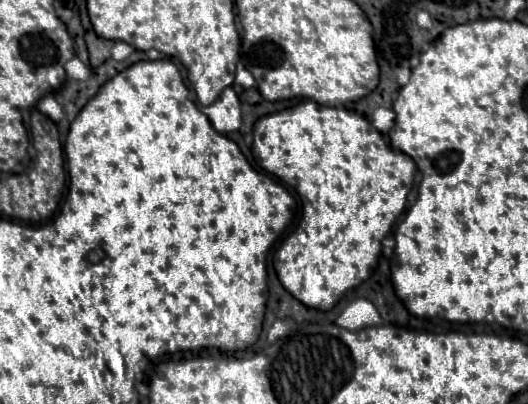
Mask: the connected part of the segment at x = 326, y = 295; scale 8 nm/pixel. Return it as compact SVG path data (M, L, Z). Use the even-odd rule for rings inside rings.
M301 101L291 109L261 117L255 123L253 135L253 153L259 165L285 185L295 187L303 203L303 221L275 253L279 281L303 305L329 311L347 289L361 285L377 265L381 241L405 209L415 179L415 163L409 155L393 151L385 137L365 117L341 106L321 106L315 101Z

